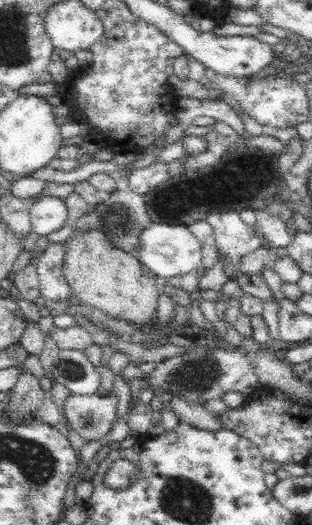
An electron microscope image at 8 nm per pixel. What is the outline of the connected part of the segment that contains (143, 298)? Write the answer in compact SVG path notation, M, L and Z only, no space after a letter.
M94 230L83 234L72 233L67 240L64 276L76 302L90 305L92 309L116 320L138 324L147 329L147 324L157 313L161 288L144 274L135 254L112 246L104 232Z

